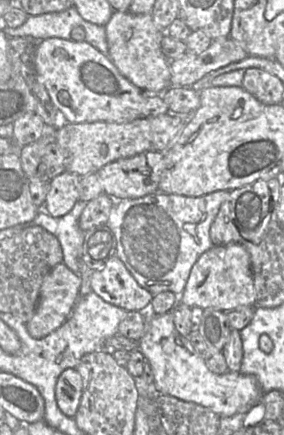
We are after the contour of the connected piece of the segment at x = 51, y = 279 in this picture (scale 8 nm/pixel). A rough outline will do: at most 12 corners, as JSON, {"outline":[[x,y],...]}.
{"outline":[[63,262],[44,277],[26,324],[41,339],[79,299],[81,276]]}

